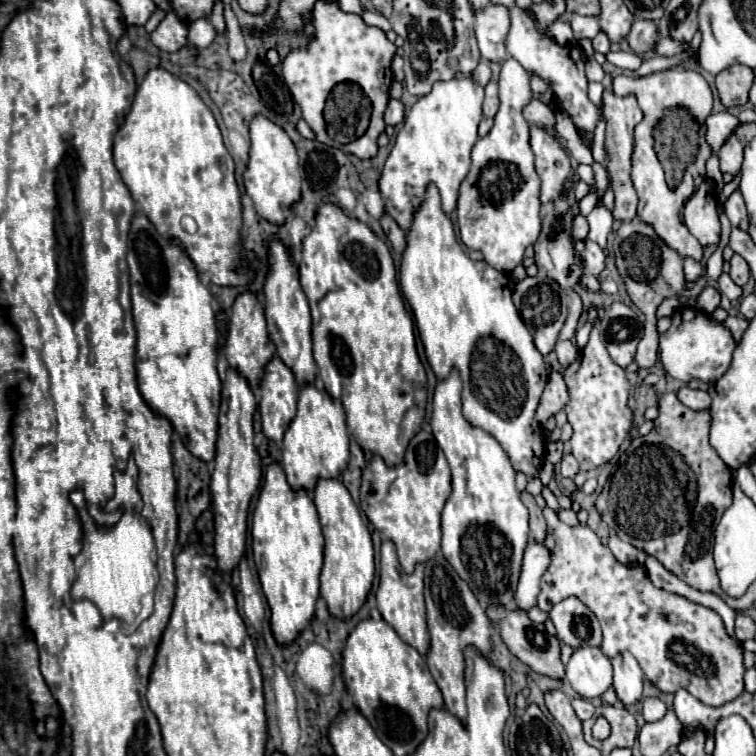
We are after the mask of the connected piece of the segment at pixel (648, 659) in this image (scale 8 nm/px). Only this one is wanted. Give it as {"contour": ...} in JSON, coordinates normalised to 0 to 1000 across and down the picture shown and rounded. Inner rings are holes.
{"contour":[[[726,671],[718,673],[718,681],[734,713],[734,726],[729,731],[729,747],[716,766],[713,806],[726,808],[734,798],[755,787],[769,792],[798,829],[795,861],[806,872],[821,861],[832,861],[872,914],[890,917],[909,911],[940,935],[954,935],[983,917],[983,858],[959,837],[956,821],[946,808],[869,779],[851,747],[819,745],[776,694],[753,697]],[[890,851],[919,856],[919,866],[935,869],[938,885],[933,888],[927,872],[917,872],[917,864],[888,864]]]}

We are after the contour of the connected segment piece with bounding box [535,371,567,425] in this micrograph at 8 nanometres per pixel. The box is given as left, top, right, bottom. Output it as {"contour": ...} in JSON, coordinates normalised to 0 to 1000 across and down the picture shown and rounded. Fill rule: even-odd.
{"contour":[[[731,491],[726,496],[726,507],[718,517],[716,533],[710,538],[710,560],[718,562],[729,549],[734,549],[737,544],[742,544],[750,533],[750,517],[747,517],[747,507],[745,507],[745,496],[739,491]]]}

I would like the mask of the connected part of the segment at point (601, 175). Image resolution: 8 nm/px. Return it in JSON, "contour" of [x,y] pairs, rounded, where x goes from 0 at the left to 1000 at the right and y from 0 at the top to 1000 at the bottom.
{"contour":[[[784,221],[784,229],[787,229],[787,255],[790,263],[795,263],[803,253],[803,229],[798,221]]]}

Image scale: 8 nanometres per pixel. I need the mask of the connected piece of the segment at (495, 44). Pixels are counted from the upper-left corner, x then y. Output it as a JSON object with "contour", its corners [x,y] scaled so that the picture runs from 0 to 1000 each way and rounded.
{"contour":[[[644,7],[628,17],[628,49],[636,75],[665,83],[671,78],[668,46],[673,41],[673,17],[663,7]]]}

